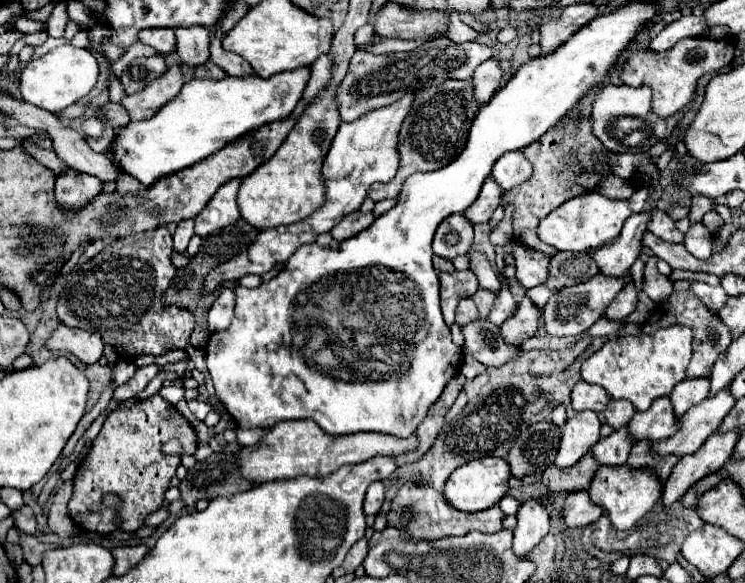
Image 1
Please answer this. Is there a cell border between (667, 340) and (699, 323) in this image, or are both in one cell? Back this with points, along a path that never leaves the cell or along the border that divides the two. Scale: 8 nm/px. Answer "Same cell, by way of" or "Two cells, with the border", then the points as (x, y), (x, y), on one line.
Two cells, with the border (643, 333), (646, 335), (654, 334), (656, 331), (662, 331), (662, 329), (677, 324), (692, 330), (692, 358), (686, 371), (687, 378)

